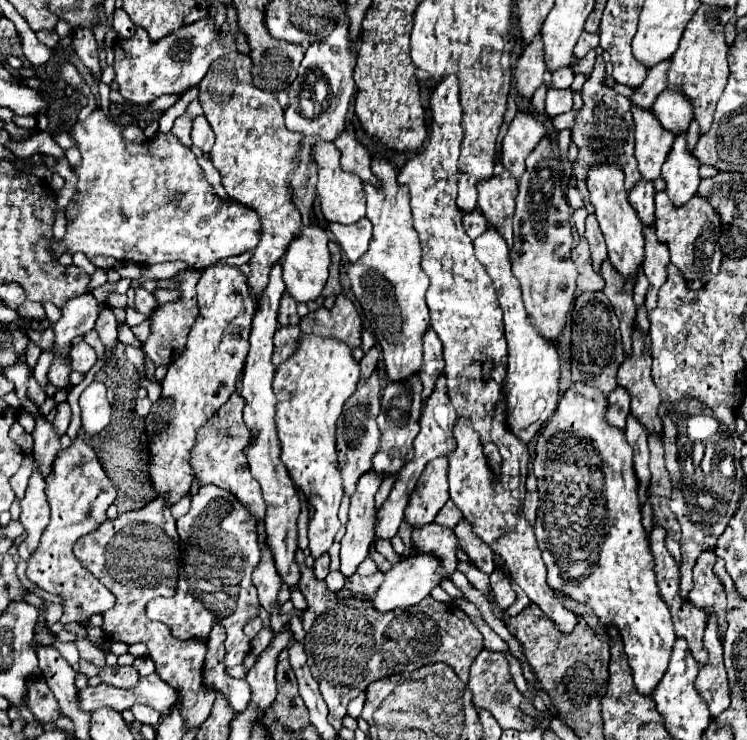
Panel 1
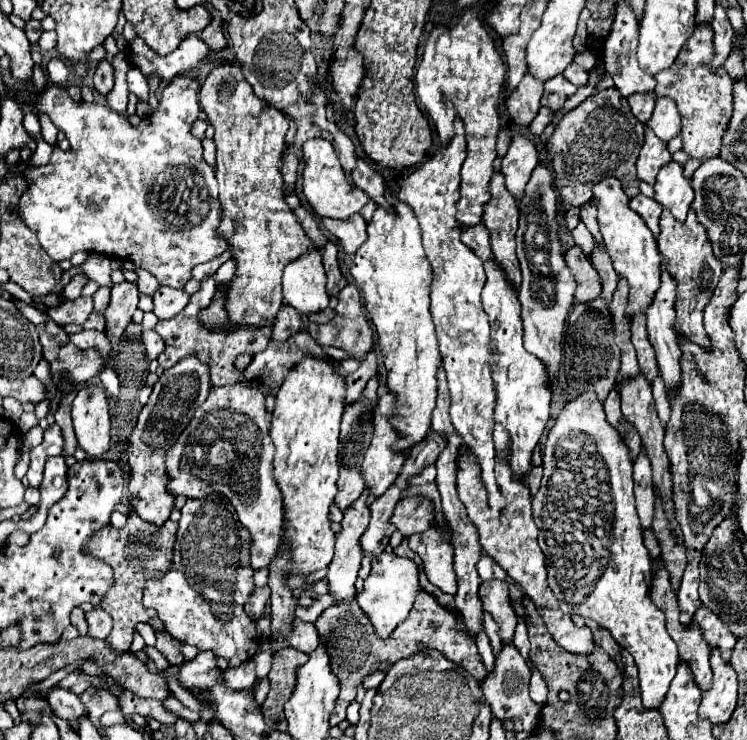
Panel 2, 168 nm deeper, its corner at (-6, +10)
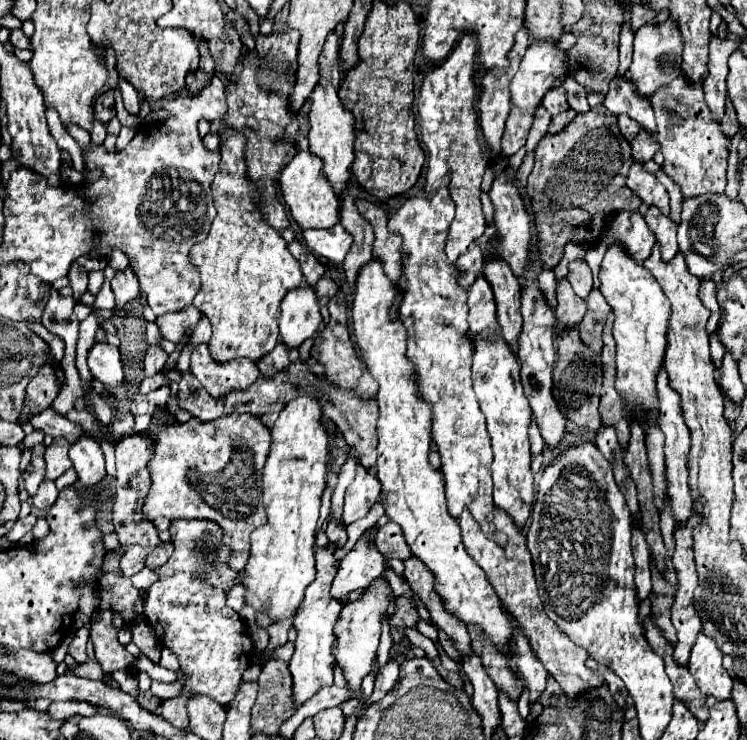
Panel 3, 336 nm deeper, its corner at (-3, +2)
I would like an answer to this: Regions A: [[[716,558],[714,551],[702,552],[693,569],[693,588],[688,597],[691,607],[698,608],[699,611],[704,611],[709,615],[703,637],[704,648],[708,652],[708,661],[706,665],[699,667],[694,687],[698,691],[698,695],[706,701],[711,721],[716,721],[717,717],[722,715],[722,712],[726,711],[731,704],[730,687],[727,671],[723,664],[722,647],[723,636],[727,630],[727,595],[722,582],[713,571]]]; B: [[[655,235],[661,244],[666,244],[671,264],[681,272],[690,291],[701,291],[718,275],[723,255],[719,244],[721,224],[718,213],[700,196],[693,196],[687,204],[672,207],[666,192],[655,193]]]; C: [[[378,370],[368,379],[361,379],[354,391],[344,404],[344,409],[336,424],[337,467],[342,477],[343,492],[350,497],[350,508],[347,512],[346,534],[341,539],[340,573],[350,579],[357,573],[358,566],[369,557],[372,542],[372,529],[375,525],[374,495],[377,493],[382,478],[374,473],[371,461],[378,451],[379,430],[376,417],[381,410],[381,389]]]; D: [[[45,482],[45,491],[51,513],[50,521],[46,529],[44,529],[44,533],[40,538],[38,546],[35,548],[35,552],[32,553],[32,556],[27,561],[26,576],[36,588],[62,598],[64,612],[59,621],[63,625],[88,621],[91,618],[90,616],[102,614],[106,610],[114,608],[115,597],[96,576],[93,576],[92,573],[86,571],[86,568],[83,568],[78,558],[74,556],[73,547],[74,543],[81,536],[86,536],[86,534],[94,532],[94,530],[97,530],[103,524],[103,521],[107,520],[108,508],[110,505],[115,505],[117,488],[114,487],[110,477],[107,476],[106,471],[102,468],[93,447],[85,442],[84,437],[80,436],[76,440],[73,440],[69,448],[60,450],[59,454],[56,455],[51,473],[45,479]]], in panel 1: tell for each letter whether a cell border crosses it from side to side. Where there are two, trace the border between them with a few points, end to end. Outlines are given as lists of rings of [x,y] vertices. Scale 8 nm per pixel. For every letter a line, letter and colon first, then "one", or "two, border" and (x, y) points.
A: two, border (709, 615), (713, 614), (715, 616), (718, 629), (717, 636), (721, 641)
B: one
C: two, border (372, 469), (357, 481), (351, 497)
D: one

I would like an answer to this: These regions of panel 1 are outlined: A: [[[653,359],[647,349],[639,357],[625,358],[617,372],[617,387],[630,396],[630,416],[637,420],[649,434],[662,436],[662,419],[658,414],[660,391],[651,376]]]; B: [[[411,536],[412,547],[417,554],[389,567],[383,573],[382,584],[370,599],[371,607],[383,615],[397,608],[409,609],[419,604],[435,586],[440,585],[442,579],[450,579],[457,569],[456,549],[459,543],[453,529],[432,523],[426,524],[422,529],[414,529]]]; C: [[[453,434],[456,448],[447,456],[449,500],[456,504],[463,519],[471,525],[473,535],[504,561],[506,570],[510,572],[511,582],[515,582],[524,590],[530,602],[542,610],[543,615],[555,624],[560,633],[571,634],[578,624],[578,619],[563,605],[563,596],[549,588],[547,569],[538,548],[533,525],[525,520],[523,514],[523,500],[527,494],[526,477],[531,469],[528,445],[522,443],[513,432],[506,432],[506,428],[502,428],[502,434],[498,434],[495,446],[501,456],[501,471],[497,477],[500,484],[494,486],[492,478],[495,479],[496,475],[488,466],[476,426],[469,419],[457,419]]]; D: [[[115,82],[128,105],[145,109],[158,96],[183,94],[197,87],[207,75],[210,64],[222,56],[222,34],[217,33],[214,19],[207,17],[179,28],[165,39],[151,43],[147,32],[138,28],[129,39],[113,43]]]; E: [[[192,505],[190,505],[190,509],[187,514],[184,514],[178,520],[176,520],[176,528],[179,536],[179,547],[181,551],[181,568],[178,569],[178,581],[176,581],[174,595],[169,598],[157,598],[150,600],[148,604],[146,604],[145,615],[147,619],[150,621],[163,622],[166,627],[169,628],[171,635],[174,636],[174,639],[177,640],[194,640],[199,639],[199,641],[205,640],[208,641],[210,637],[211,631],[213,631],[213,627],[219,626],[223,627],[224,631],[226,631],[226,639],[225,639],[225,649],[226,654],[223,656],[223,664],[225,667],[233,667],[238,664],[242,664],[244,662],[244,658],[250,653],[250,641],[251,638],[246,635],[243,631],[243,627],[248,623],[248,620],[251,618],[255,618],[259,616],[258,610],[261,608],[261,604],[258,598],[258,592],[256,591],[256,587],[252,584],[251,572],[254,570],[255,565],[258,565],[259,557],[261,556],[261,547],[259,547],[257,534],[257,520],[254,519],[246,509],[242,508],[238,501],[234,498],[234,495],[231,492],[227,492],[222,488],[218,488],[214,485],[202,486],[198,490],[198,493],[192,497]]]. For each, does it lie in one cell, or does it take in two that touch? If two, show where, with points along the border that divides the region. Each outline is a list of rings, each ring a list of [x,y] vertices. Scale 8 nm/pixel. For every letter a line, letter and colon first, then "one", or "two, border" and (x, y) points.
A: one
B: two, border (417, 553), (431, 554), (438, 561), (442, 578)
C: one
D: one
E: one

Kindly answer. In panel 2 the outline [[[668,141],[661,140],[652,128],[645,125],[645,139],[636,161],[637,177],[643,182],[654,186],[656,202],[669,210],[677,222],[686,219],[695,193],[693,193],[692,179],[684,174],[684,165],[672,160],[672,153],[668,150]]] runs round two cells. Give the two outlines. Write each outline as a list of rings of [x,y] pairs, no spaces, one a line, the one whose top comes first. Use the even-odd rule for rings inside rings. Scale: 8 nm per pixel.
[[[645,125],[645,139],[636,161],[638,179],[650,185],[655,184],[660,169],[672,161],[668,143]]]
[[[674,160],[664,165],[660,169],[653,186],[656,192],[656,195],[653,197],[654,200],[659,202],[663,206],[663,209],[669,210],[669,213],[673,214],[673,218],[676,218],[677,222],[684,222],[695,196],[692,179],[684,174],[684,165],[674,162]]]

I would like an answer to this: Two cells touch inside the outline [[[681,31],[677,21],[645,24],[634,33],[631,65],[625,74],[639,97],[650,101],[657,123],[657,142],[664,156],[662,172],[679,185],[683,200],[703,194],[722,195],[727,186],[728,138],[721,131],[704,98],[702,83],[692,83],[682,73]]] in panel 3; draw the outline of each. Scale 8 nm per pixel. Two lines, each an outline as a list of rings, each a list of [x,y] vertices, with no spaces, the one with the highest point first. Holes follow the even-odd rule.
[[[667,19],[665,23],[645,24],[634,33],[634,46],[631,65],[625,74],[633,83],[634,91],[643,99],[650,99],[663,86],[668,86],[677,75],[682,74],[682,50],[684,49],[681,31],[677,21]]]
[[[684,73],[677,75],[650,99],[657,123],[657,142],[664,156],[662,172],[679,185],[683,200],[703,194],[722,195],[727,186],[728,138],[721,131],[704,98],[702,83],[692,83]]]

